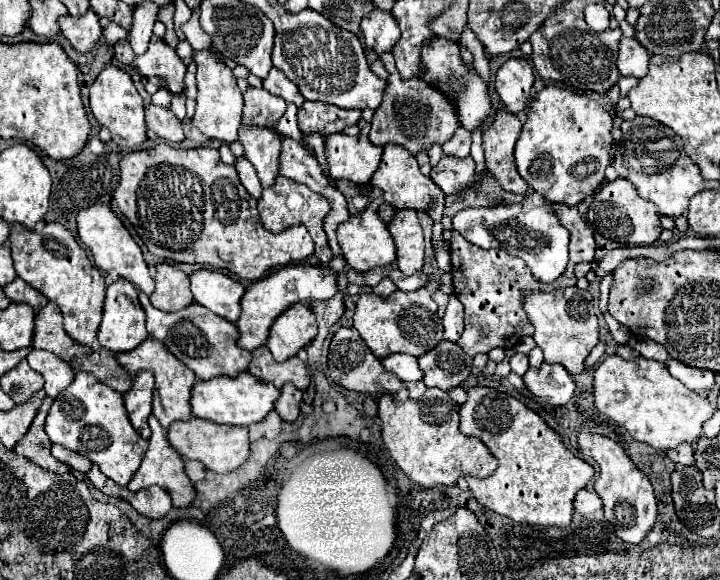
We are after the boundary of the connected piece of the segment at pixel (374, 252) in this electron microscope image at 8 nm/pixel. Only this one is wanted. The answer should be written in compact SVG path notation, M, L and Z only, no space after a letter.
M376 198L374 202L370 202L366 206L366 210L362 210L360 214L350 216L342 224L338 224L338 230L336 230L338 244L340 244L342 252L344 252L344 258L346 258L348 266L358 270L358 272L368 270L368 268L376 268L376 266L388 266L388 264L394 262L394 256L396 256L392 236L390 236L386 224L378 218L380 204L382 204L382 198Z

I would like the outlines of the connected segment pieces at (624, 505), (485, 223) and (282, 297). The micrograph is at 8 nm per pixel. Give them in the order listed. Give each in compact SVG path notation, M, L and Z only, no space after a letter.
M580 432L578 444L600 466L600 476L594 482L594 488L604 502L606 520L614 526L616 532L622 532L622 534L626 532L630 544L640 544L644 540L644 536L650 532L650 528L654 526L656 514L658 514L654 488L652 488L648 476L642 470L638 470L636 464L624 452L624 448L608 436Z
M532 192L524 204L464 208L452 218L452 230L480 248L508 250L508 254L522 258L540 282L556 280L568 264L568 230L560 226L548 202L536 192Z
M284 266L272 274L268 274L266 278L260 278L256 282L252 282L250 288L246 288L240 306L242 306L242 314L236 320L236 328L240 332L238 336L238 346L246 348L246 350L254 350L256 346L262 346L268 338L268 328L274 322L274 318L278 314L282 314L288 306L296 304L296 302L310 302L310 300L326 300L332 294L336 294L336 276L328 270L324 270L322 266Z

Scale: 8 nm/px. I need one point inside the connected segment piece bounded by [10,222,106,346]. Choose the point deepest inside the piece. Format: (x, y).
(51, 260)

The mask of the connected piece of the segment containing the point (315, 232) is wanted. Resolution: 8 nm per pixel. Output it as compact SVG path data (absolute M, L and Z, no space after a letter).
M278 176L274 186L262 190L262 196L258 200L258 212L260 212L260 218L264 222L264 226L270 230L270 232L280 232L282 228L288 228L292 224L304 224L310 232L310 236L314 238L314 244L316 244L316 258L320 260L322 266L326 266L330 260L332 260L332 252L328 248L328 242L326 242L326 234L322 230L322 222L328 214L330 206L328 206L328 200L316 192L312 192L308 186L304 184L298 184L298 182L292 182L284 176Z

